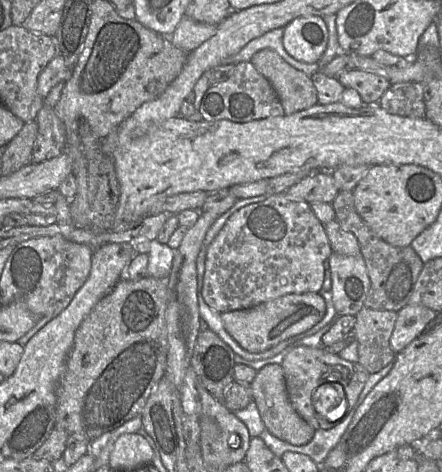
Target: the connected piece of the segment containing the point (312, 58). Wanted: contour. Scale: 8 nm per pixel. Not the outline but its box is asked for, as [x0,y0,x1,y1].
[283,16,328,63]

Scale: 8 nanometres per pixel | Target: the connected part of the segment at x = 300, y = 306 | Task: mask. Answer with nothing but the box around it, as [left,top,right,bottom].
[221,293,326,353]

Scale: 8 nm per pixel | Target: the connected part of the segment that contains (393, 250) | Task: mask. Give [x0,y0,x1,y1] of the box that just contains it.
[331,191,424,311]

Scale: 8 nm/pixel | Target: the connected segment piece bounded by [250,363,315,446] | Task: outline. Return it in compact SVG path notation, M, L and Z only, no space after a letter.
M268 364L258 370L250 387L260 417L272 435L295 446L305 445L312 440L315 429L293 408L288 397L284 372L280 364Z

